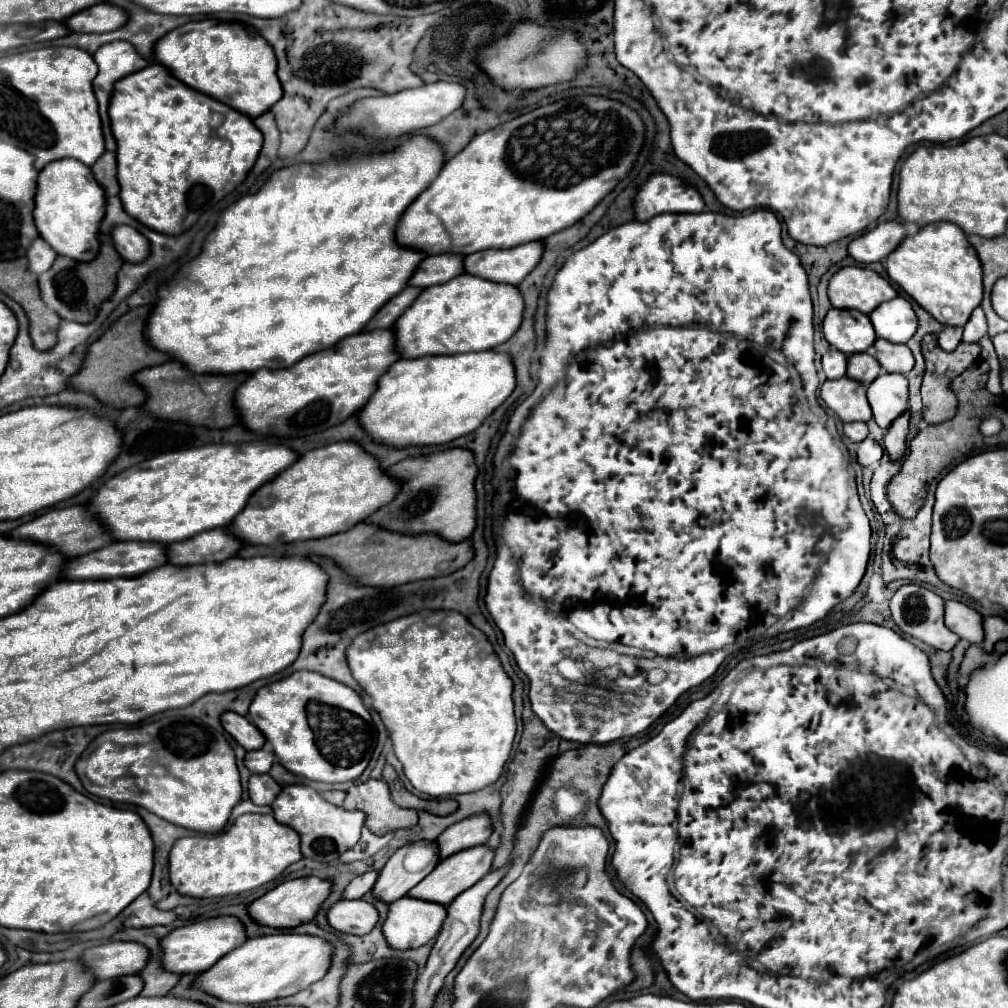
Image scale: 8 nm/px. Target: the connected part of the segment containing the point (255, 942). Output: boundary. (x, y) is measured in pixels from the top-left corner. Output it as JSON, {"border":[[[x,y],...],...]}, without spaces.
{"border":[[[276,933],[248,939],[246,945],[228,953],[210,971],[196,979],[196,987],[230,1003],[266,1003],[272,999],[294,995],[320,981],[332,965],[332,943],[318,935]]]}

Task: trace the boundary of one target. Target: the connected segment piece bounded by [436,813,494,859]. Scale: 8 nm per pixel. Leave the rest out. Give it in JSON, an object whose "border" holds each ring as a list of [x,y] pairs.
{"border":[[[478,813],[472,817],[466,817],[454,825],[450,825],[436,841],[438,845],[442,845],[442,859],[458,853],[466,847],[476,847],[476,845],[484,845],[490,835],[492,835],[492,819],[488,813]]]}

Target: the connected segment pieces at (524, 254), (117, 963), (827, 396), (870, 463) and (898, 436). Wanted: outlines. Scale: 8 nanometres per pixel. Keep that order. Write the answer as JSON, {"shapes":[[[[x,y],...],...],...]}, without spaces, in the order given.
{"shapes":[[[[522,243],[510,249],[484,249],[464,259],[466,273],[482,275],[488,281],[518,285],[530,271],[536,269],[544,255],[544,243]]],[[[112,941],[84,951],[80,961],[92,969],[96,979],[136,975],[148,965],[150,951],[136,941]]],[[[850,377],[824,381],[820,387],[820,397],[844,423],[872,419],[872,409],[866,399],[866,385]]],[[[864,439],[858,445],[858,463],[862,467],[874,467],[882,459],[882,455],[884,455],[882,447],[872,439]]],[[[910,411],[902,413],[900,417],[894,419],[894,423],[886,429],[886,437],[884,437],[884,449],[888,451],[890,459],[898,459],[904,455],[906,451],[906,435],[908,435],[908,419],[910,419]]]]}

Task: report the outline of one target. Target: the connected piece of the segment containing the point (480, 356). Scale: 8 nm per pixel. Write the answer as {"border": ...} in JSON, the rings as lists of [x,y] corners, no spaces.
{"border":[[[482,351],[482,353],[462,353],[462,355],[426,355],[418,359],[398,359],[378,381],[378,393],[370,397],[368,405],[360,411],[360,423],[364,429],[386,445],[406,447],[406,445],[442,445],[456,437],[476,431],[488,415],[500,407],[516,387],[516,367],[508,353]]]}

